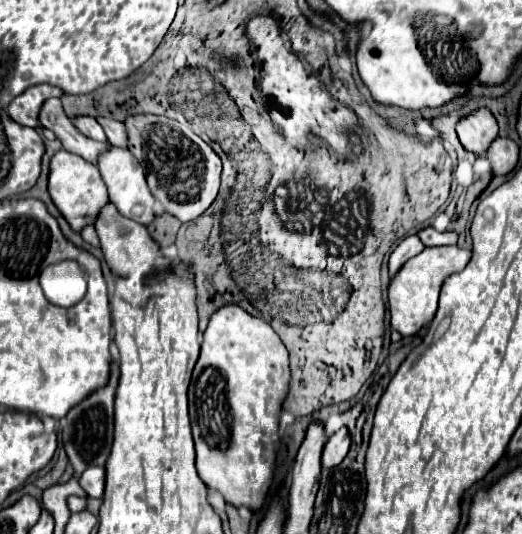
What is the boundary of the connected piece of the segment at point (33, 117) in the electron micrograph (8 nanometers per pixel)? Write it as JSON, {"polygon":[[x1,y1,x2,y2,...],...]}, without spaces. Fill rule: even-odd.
{"polygon":[[39,84,39,86,31,86,27,88,23,94,19,94,11,104,9,104,9,116,23,126,31,126,37,128,39,126,39,110,43,106,43,102,47,98,61,98,65,96,65,92,57,86,51,84]]}

